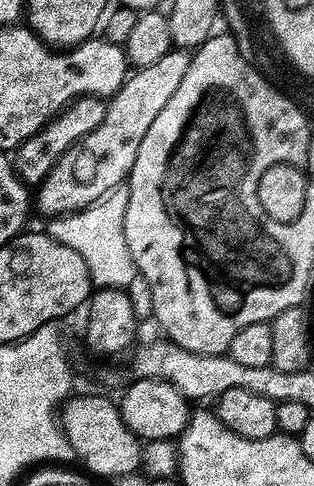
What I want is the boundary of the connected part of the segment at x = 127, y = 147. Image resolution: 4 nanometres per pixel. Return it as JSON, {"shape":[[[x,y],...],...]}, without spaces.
{"shape":[[[171,51],[159,59],[151,67],[143,67],[130,72],[125,78],[119,92],[108,98],[105,118],[95,131],[91,131],[83,139],[76,141],[59,160],[53,164],[53,170],[39,182],[35,189],[35,209],[48,215],[64,215],[75,213],[78,209],[85,209],[88,205],[93,205],[100,201],[105,194],[112,189],[118,188],[128,178],[131,167],[135,163],[135,155],[139,155],[139,143],[143,143],[143,135],[147,135],[147,127],[155,123],[155,115],[167,107],[167,99],[175,95],[175,90],[179,88],[179,83],[183,83],[183,75],[187,75],[190,54],[185,51]]]}

